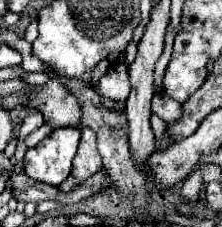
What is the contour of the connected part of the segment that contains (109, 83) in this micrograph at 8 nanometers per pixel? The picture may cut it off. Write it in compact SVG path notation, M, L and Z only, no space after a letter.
M118 62L110 66L110 70L98 80L96 86L98 94L116 102L124 102L130 94L130 80L128 80L128 66Z

